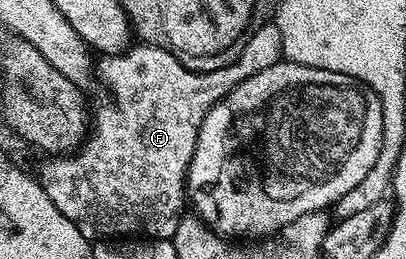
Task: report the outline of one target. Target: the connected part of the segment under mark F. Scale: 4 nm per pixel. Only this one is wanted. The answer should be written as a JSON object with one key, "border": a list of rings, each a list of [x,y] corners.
{"border":[[[273,22],[262,28],[254,27],[236,60],[210,72],[193,72],[190,68],[184,68],[181,61],[176,60],[172,52],[164,47],[137,47],[141,48],[133,46],[120,54],[110,55],[101,64],[101,76],[113,91],[117,109],[103,113],[98,120],[96,117],[91,131],[75,154],[61,154],[50,159],[53,161],[46,166],[45,173],[39,176],[51,202],[55,202],[57,209],[90,238],[172,240],[183,216],[181,207],[187,204],[185,173],[189,171],[189,163],[195,154],[197,131],[201,128],[203,118],[239,82],[282,59],[281,35]]]}

